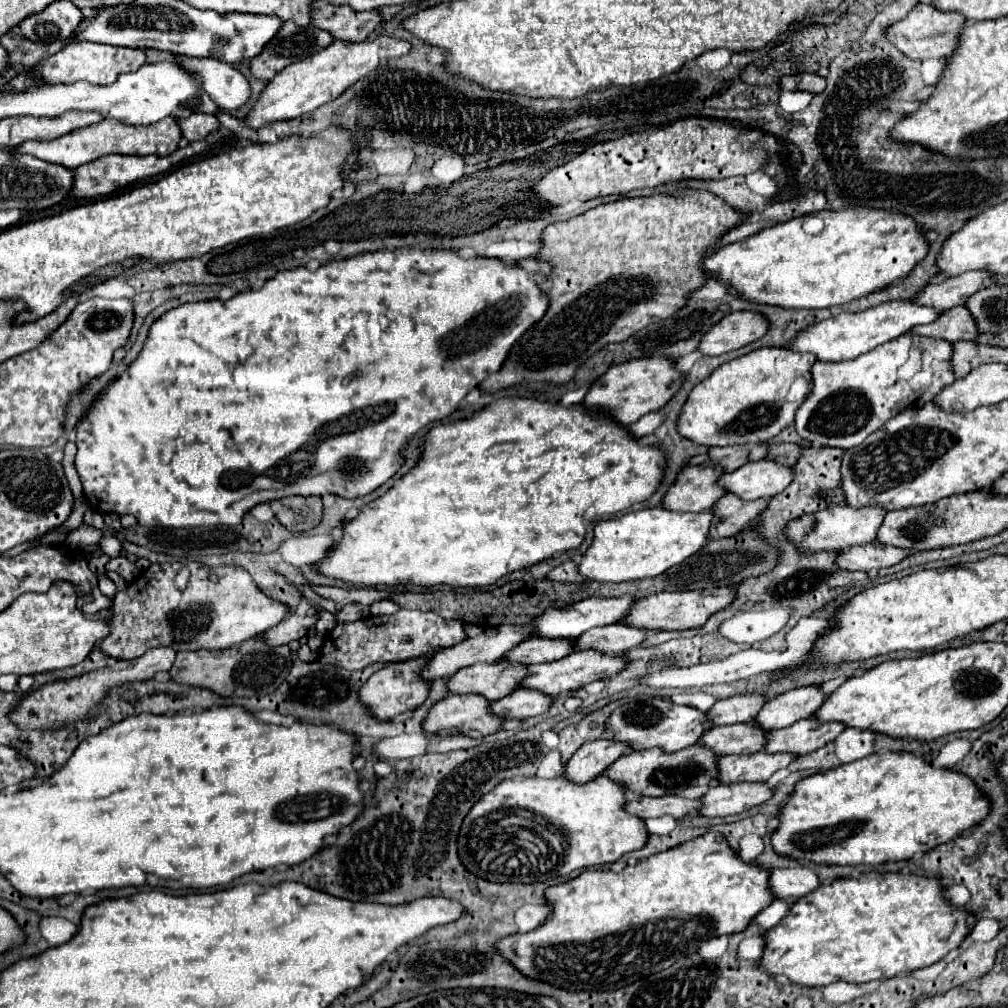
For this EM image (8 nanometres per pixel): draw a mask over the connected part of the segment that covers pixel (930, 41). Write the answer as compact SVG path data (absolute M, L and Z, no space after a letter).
M931 4L915 6L905 18L889 24L883 34L885 38L907 58L911 60L927 60L927 58L947 58L957 44L959 28L965 24L963 16L955 16L955 12L939 12L931 8Z

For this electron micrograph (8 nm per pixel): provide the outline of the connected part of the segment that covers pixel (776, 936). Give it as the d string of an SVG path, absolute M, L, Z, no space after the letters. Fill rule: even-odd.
M867 872L859 878L839 878L799 898L777 926L765 930L765 950L759 966L773 976L787 976L789 982L799 986L827 986L837 980L885 980L931 966L959 948L963 936L969 932L967 916L965 908L955 908L943 898L943 886L933 876Z

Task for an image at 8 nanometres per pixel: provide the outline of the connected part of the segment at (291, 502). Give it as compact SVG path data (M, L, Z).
M291 496L269 502L277 520L291 532L311 530L321 522L321 498L319 496Z

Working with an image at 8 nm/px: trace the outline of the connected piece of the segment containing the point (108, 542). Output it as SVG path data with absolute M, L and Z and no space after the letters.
M107 536L101 540L101 550L103 554L107 554L109 558L117 558L121 554L121 542L115 538L115 536Z

